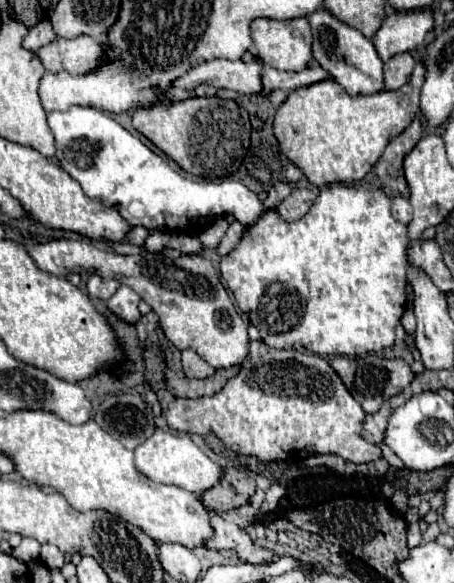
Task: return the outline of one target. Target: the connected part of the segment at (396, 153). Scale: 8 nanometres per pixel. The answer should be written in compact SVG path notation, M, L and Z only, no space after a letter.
M413 120L413 124L405 132L401 132L397 138L393 138L387 144L381 160L375 166L377 176L393 194L405 196L409 192L405 172L403 172L403 160L415 148L421 136L423 136L423 126L419 120Z

